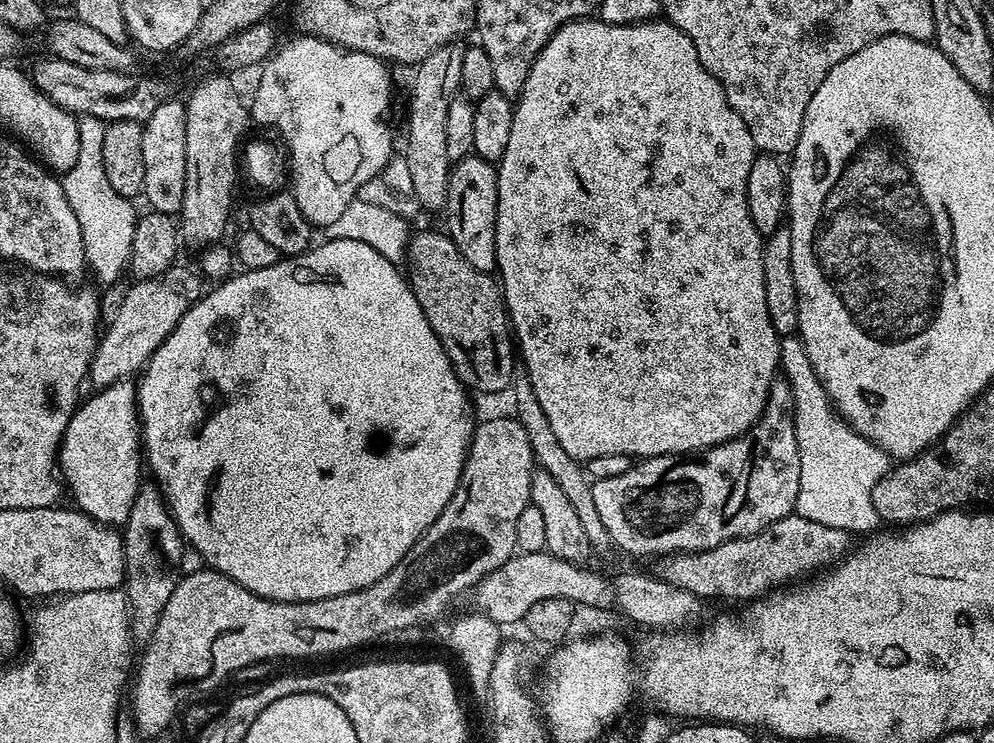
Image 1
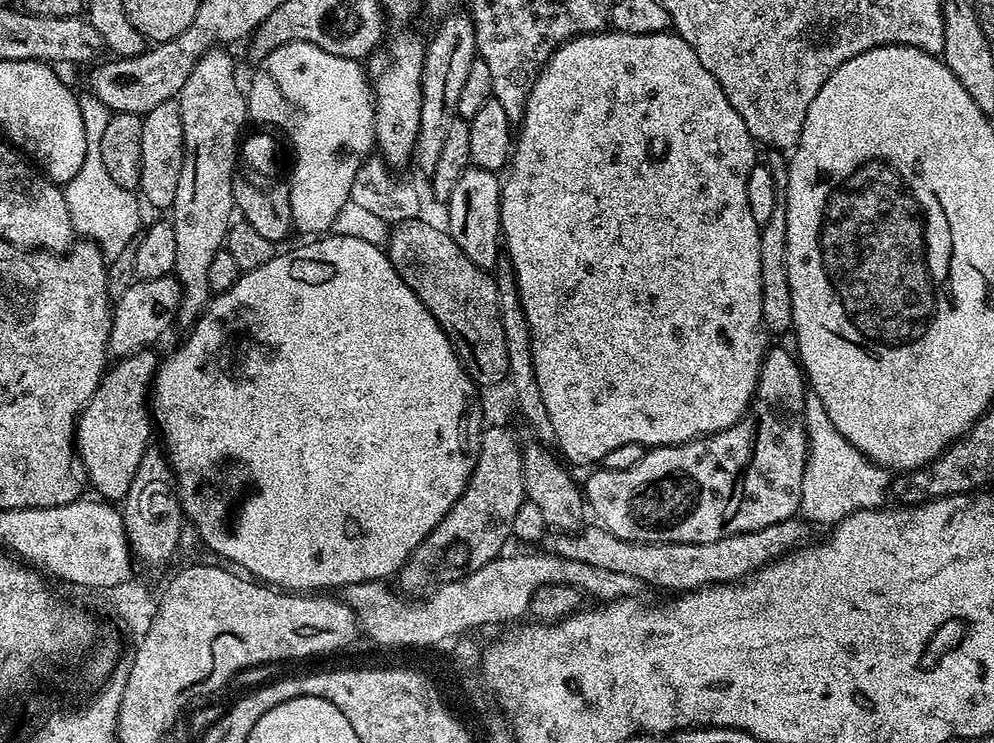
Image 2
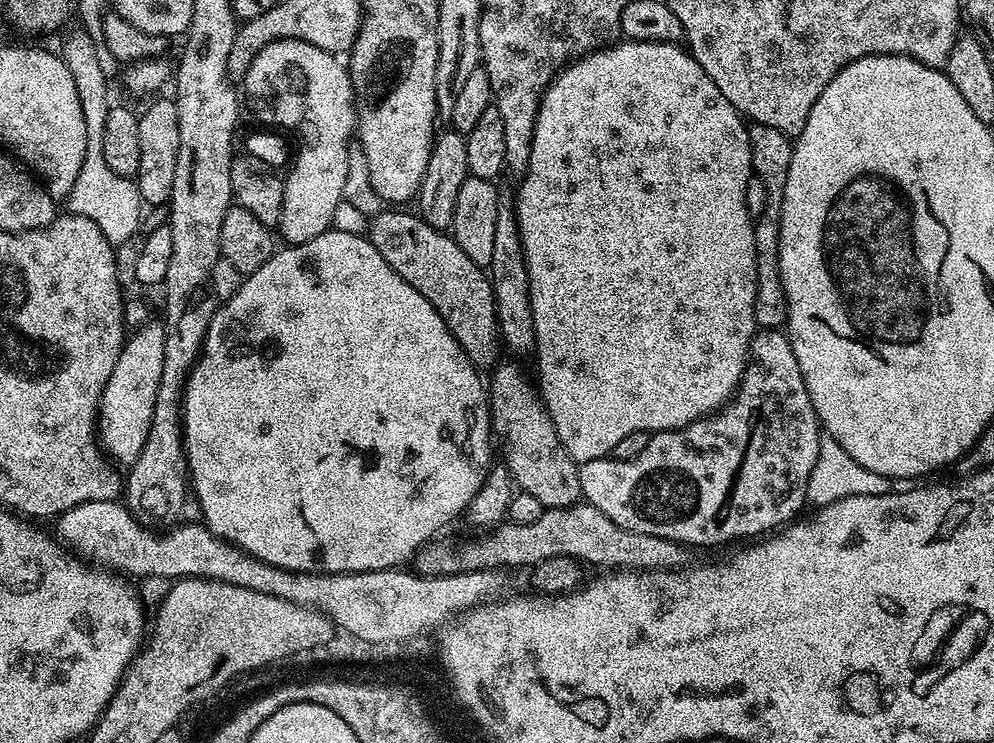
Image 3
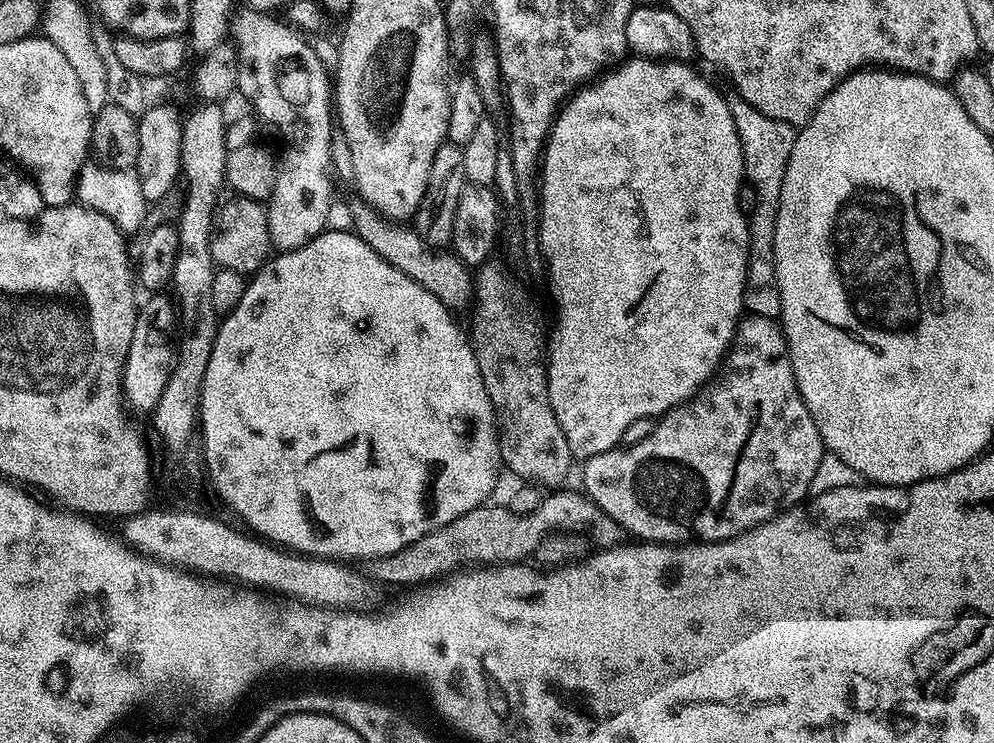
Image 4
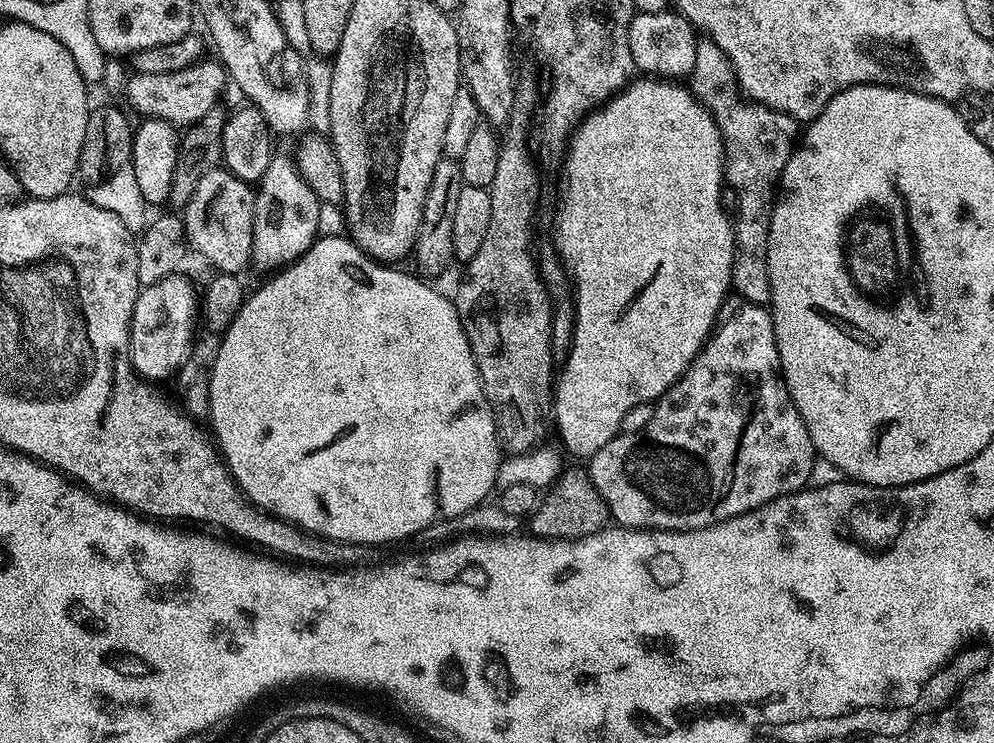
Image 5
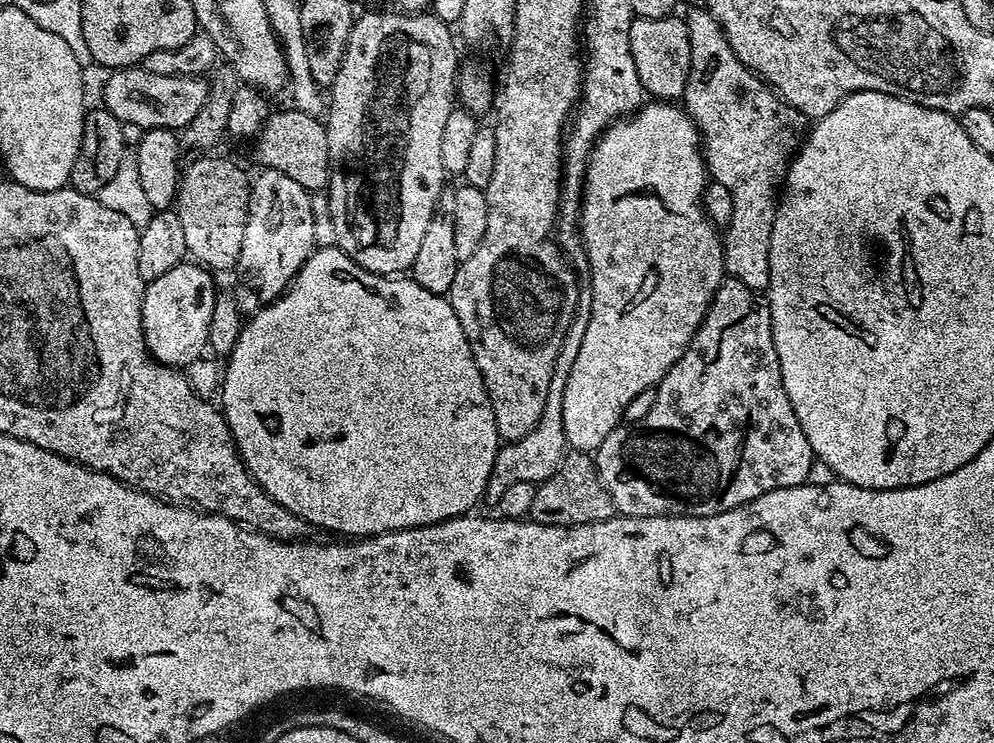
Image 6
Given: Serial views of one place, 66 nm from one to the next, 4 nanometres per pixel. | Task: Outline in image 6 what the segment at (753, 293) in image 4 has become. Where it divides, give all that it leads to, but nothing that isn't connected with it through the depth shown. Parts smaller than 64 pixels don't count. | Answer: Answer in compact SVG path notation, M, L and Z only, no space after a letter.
M693 6L686 13L686 19L690 34L690 74L682 97L682 107L700 131L700 143L709 177L715 183L726 186L732 199L730 222L722 232L724 271L731 279L753 290L764 290L770 282L770 234L778 197L788 174L788 166L805 139L806 117L797 108L791 108L785 100L781 100L771 84L764 83L737 58L712 13Z

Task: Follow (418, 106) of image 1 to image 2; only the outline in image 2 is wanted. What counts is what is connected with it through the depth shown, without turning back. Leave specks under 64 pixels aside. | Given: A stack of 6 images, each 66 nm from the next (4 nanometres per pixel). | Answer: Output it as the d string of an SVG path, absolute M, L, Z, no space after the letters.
M453 11L439 21L440 29L427 41L422 66L422 114L418 118L418 138L412 151L414 164L430 174L438 166L438 157L442 154L442 145L450 127L458 117L458 94L466 83L466 74L470 66L478 59L476 50L476 29L472 25L471 15L467 11Z

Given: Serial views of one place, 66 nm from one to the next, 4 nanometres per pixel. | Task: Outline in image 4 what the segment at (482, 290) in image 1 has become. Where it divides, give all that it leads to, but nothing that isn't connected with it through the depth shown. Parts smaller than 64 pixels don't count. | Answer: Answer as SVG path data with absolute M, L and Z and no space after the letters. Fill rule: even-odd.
M383 218L377 219L377 224L372 224L368 232L363 233L363 238L370 247L378 253L386 262L390 262L402 274L409 276L418 286L430 290L434 298L438 298L450 310L464 308L474 300L474 276L468 265L456 257L451 250L437 250L428 245L417 234L415 227L394 226L393 221ZM408 227L408 228L404 228Z

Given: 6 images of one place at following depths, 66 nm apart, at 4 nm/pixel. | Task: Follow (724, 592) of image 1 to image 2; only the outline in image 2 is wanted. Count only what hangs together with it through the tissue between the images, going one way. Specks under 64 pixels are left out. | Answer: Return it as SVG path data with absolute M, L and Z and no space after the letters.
M793 518L762 526L753 532L718 538L718 542L654 542L643 544L610 534L602 526L585 527L575 534L556 534L547 551L554 556L602 566L614 574L630 574L641 585L652 588L669 588L672 594L708 588L711 584L734 584L752 575L759 568L773 564L779 556L794 552L809 543L809 525L803 519Z

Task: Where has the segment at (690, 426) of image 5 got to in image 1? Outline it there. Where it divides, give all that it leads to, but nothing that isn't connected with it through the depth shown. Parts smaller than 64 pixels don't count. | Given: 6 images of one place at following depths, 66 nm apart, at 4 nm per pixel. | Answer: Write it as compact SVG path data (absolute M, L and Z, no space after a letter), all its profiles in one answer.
M777 378L768 391L764 413L749 432L695 454L649 456L633 463L626 474L602 478L591 487L598 518L602 518L613 545L632 556L659 558L673 552L705 552L722 542L761 532L778 518L793 515L800 473L794 394L786 379Z

